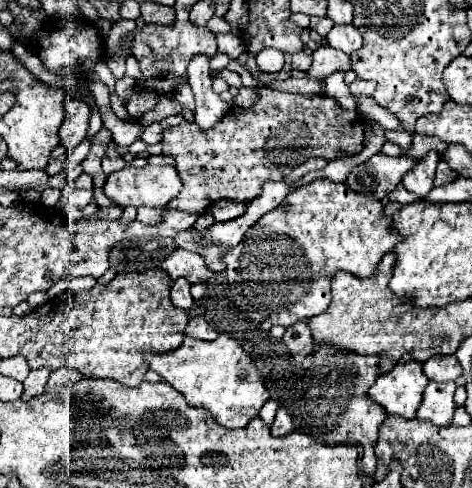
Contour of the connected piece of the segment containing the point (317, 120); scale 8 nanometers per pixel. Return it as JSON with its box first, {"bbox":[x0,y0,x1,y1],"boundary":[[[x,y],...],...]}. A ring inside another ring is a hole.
{"bbox":[162,87,366,213],"boundary":[[[260,87],[256,105],[250,109],[232,107],[214,125],[214,133],[202,133],[202,129],[188,121],[164,131],[162,153],[176,159],[176,171],[184,183],[168,207],[196,213],[220,199],[248,203],[262,193],[262,183],[280,181],[310,157],[332,161],[340,153],[360,153],[364,133],[366,121],[356,111],[342,109],[334,97],[306,97]]]}

